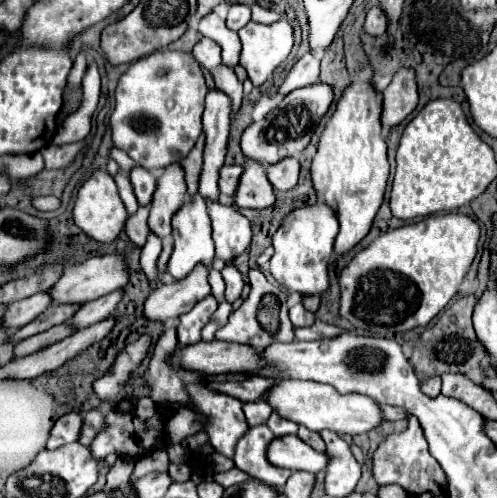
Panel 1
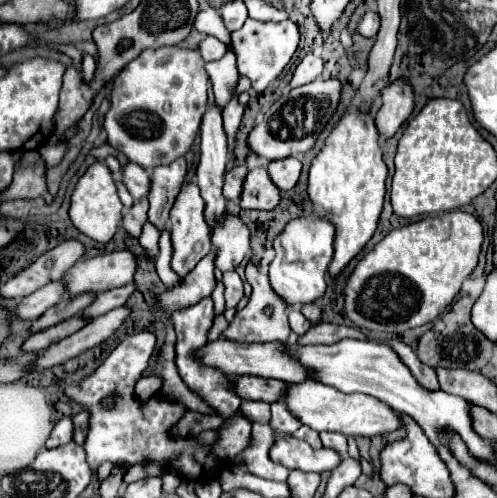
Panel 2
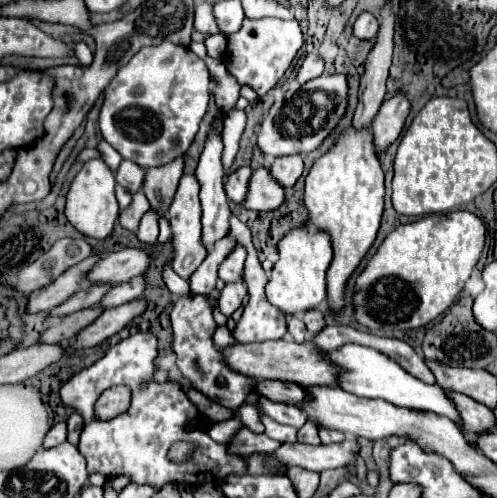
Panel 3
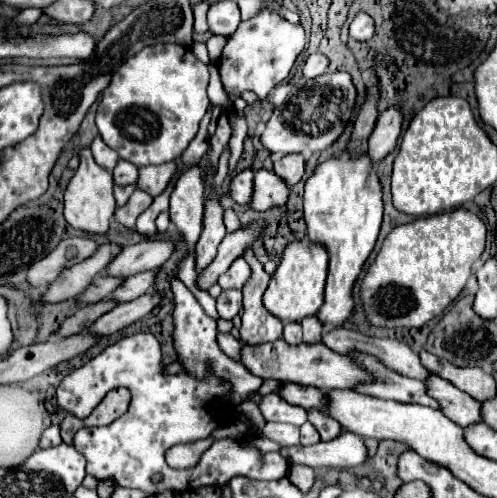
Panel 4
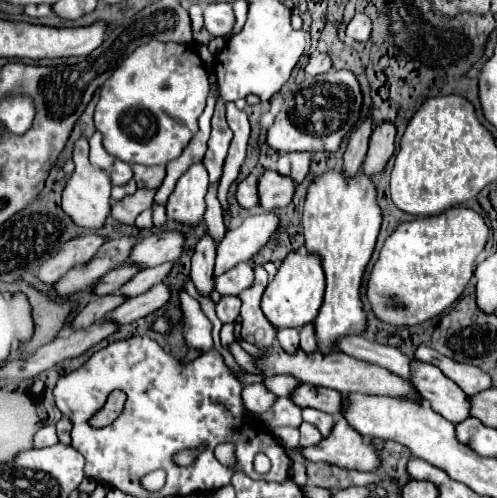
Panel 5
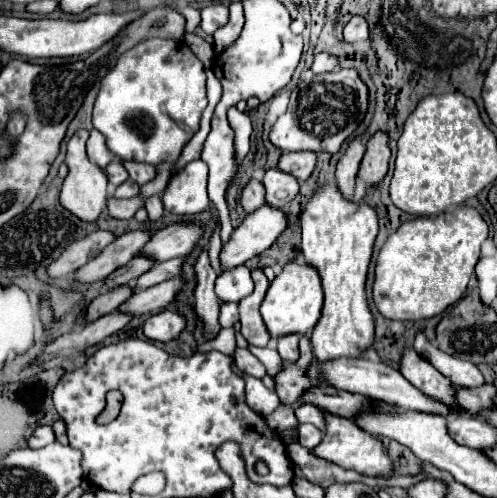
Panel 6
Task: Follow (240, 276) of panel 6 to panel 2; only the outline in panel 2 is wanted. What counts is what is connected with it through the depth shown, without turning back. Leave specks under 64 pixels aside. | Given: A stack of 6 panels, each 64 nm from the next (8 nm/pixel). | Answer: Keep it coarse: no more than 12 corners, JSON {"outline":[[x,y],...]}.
{"outline":[[226,214],[212,236],[216,268],[230,272],[250,254],[250,230]]}

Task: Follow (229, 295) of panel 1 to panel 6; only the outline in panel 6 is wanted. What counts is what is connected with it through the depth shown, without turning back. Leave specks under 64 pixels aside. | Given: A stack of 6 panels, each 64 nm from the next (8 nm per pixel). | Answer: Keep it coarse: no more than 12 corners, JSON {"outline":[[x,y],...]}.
{"outline":[[238,304],[220,306],[222,328],[238,324]]}

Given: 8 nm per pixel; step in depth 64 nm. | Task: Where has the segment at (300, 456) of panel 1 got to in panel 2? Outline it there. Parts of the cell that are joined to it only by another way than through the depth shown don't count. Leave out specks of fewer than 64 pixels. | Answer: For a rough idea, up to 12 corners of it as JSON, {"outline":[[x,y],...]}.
{"outline":[[294,436],[278,440],[270,458],[290,470],[334,470],[340,454],[314,450]]}

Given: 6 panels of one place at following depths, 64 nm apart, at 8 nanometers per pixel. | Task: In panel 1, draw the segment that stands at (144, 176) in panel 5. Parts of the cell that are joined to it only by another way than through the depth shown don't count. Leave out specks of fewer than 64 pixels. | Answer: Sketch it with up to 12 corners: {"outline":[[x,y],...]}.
{"outline":[[180,162],[156,180],[148,226],[170,236],[172,212],[184,202],[186,182]]}

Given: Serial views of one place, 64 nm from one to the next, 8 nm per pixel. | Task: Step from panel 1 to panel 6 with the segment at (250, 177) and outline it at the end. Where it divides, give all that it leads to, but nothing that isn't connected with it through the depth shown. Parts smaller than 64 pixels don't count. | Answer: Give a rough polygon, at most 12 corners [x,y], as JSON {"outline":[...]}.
{"outline":[[278,168],[262,182],[266,204],[284,208],[298,194],[298,180]]}

